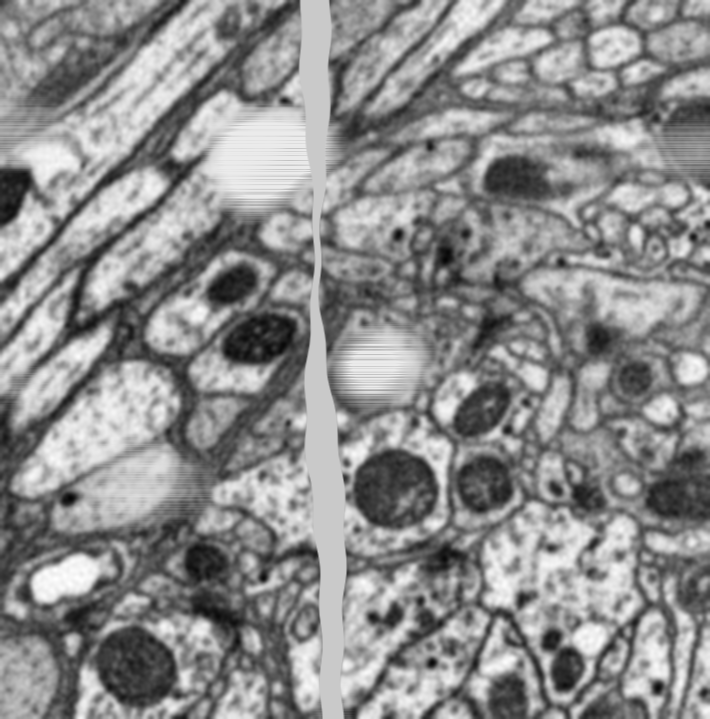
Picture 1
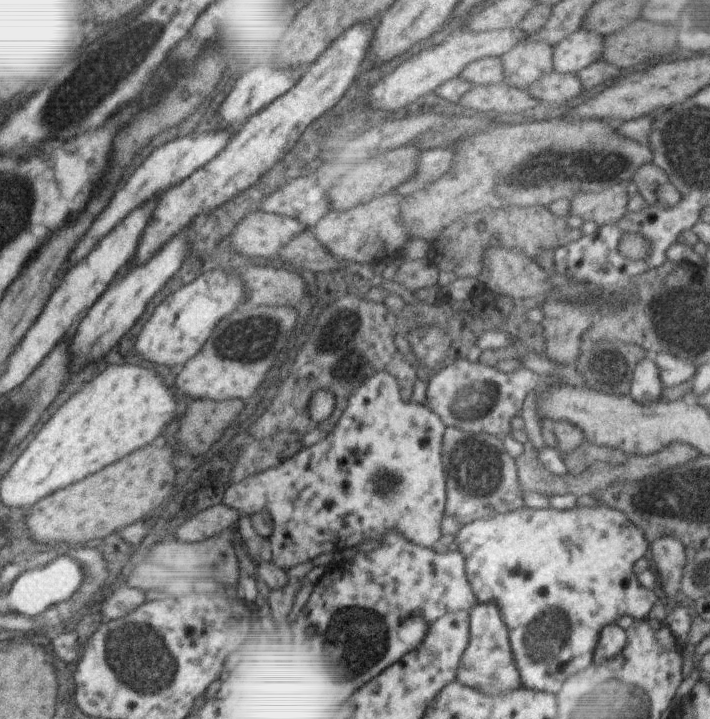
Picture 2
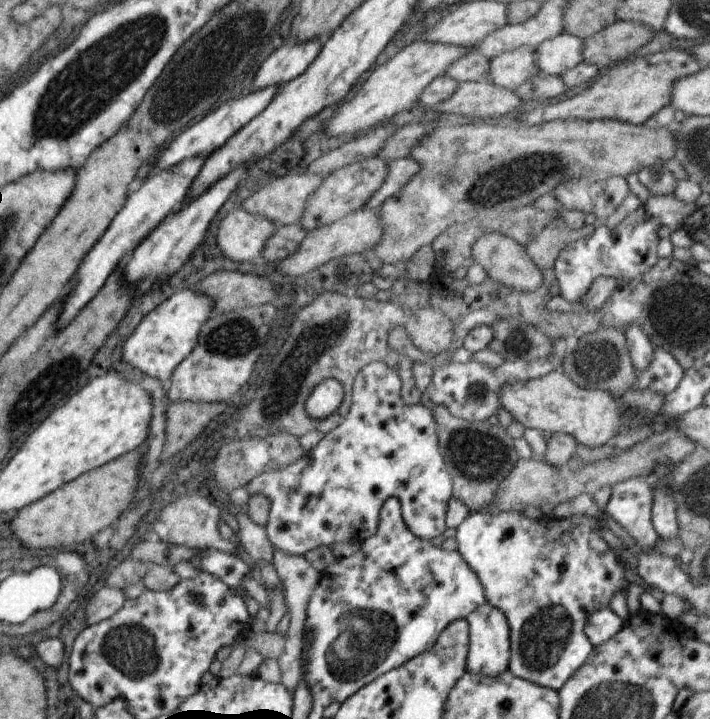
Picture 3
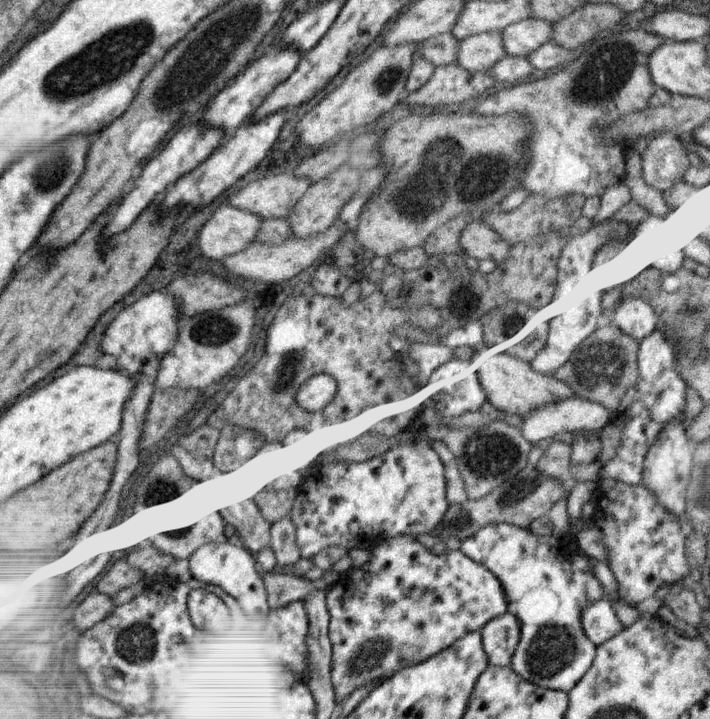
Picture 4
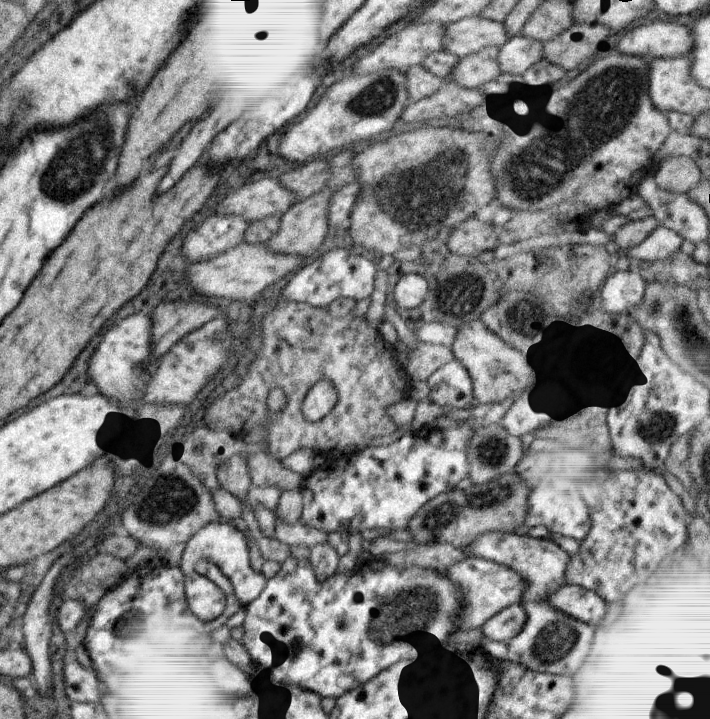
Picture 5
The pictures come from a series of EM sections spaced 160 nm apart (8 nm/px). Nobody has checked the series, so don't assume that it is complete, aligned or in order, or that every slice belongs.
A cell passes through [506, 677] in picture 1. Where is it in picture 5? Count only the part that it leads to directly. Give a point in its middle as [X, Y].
[504, 626]

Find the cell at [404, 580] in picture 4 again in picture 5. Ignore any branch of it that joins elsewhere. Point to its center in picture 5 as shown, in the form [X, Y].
[489, 587]

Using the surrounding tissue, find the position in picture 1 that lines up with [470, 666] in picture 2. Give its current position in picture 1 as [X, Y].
[486, 666]

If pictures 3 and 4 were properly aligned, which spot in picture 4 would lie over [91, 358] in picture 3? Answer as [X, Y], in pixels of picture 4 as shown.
[82, 342]

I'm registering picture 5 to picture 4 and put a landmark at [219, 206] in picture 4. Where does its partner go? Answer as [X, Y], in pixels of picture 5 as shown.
[222, 211]

